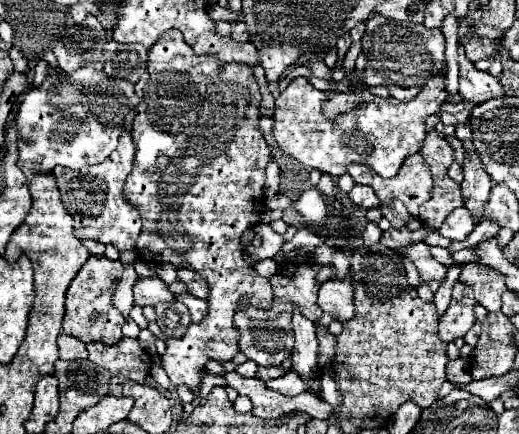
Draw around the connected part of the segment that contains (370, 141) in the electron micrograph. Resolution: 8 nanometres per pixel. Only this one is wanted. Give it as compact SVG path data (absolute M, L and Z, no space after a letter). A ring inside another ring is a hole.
M443 74L431 76L421 92L409 100L401 102L393 96L381 98L373 96L371 102L363 102L357 108L351 108L339 114L333 120L325 118L323 106L327 102L327 92L317 90L309 84L307 78L297 76L289 82L287 90L275 100L275 126L273 134L279 148L299 160L301 164L321 170L333 178L339 178L347 172L349 164L367 164L379 176L393 178L403 160L423 146L425 140L425 120L431 114L437 114L445 102Z

